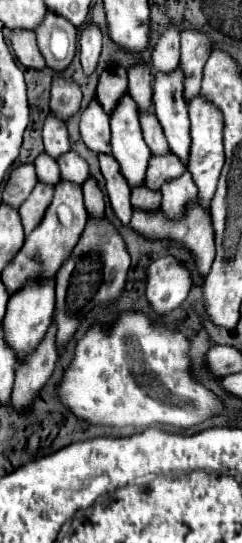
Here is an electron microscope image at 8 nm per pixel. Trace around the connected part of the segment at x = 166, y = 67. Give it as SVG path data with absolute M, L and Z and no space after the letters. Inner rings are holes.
M169 24L159 34L157 44L153 46L151 62L155 70L169 72L179 64L179 30L175 24Z

